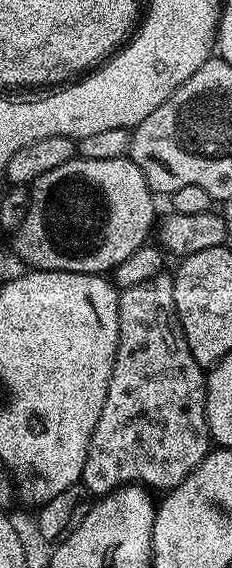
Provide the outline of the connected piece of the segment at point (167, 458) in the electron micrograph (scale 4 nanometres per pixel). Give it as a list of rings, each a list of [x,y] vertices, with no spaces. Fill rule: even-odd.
[[[162,274],[146,284],[124,289],[117,297],[117,305],[121,325],[115,366],[109,379],[107,402],[103,402],[103,414],[91,434],[91,446],[80,479],[86,493],[93,498],[104,498],[126,486],[172,490],[192,475],[211,451],[205,417],[206,373],[187,346],[175,310],[172,279]]]

